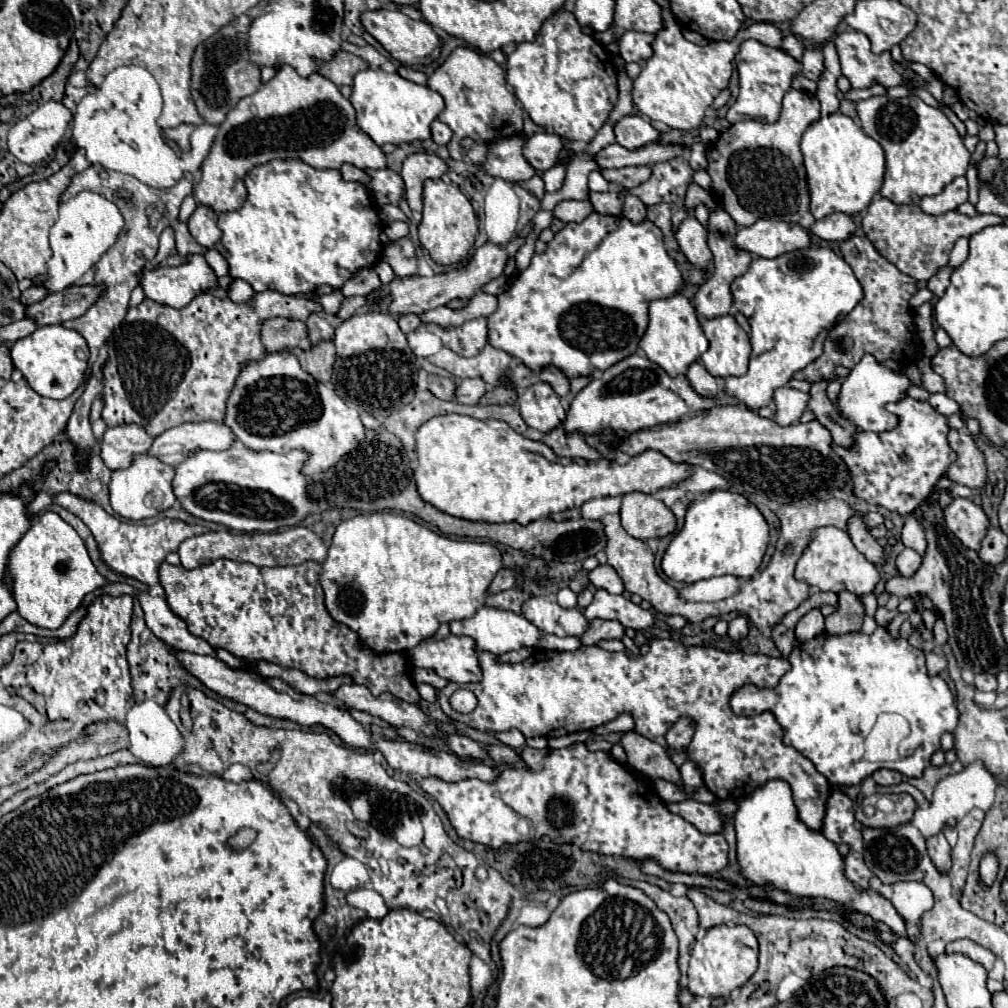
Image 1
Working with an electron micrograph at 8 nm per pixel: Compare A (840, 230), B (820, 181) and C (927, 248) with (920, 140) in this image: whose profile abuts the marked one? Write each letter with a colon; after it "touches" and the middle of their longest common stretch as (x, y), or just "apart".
A: apart
B: touches (882, 149)
C: touches (895, 201)

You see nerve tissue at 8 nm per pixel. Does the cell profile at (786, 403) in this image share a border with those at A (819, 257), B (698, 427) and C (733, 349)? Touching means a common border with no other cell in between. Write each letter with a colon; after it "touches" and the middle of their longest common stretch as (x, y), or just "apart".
A: touches (776, 389)
B: touches (784, 425)
C: apart

